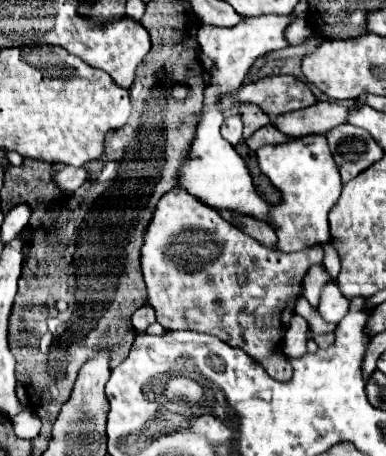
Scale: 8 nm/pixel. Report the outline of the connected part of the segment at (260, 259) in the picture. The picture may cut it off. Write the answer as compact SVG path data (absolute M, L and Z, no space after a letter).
M178 187L168 191L156 205L156 213L144 235L142 273L148 287L148 301L156 309L158 323L166 331L188 329L216 335L234 347L242 347L250 357L262 363L276 381L288 381L292 377L292 367L280 355L278 343L286 333L288 321L294 313L294 303L302 293L302 279L306 271L312 265L322 265L322 259L322 245L298 253L280 253L278 249L268 249L232 223L226 223L218 211L202 205L198 199L194 199L194 195Z

